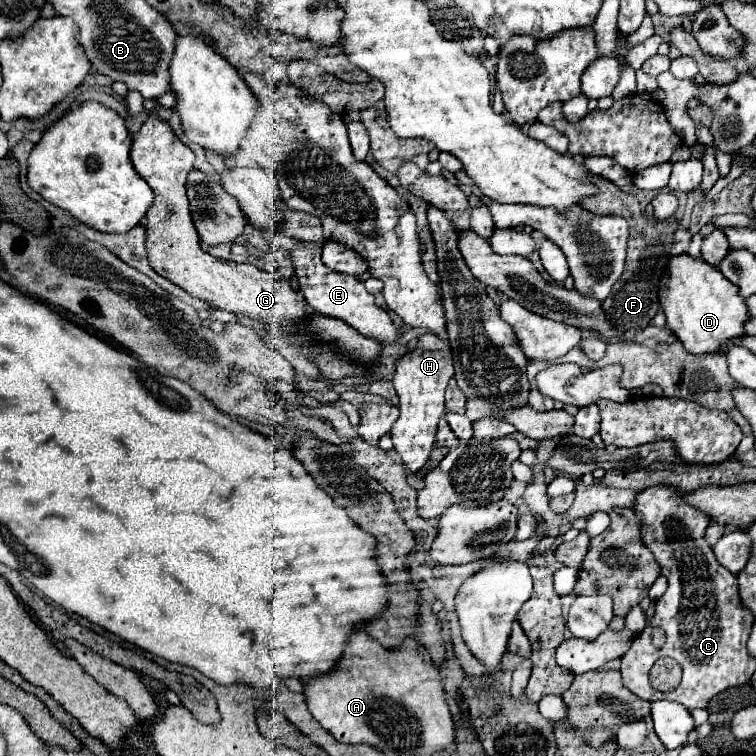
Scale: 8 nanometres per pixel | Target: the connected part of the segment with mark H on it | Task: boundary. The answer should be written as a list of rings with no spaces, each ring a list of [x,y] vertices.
[[[434,333],[422,335],[416,349],[412,353],[406,353],[398,361],[392,383],[400,397],[400,417],[394,423],[390,437],[394,441],[394,449],[404,461],[408,475],[420,471],[430,457],[436,439],[436,425],[438,419],[444,415],[444,391],[452,375],[454,367],[452,367],[450,345],[448,341],[436,337]]]

